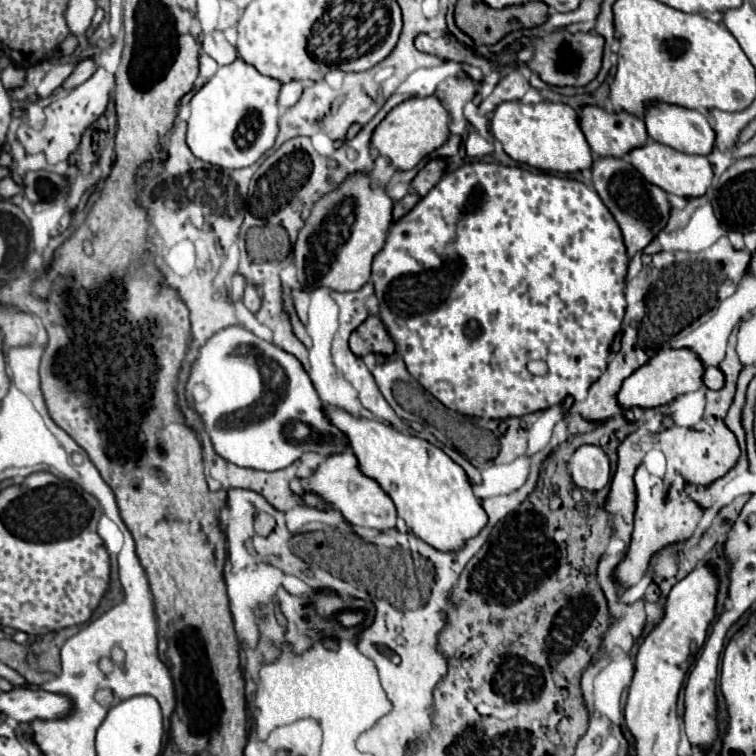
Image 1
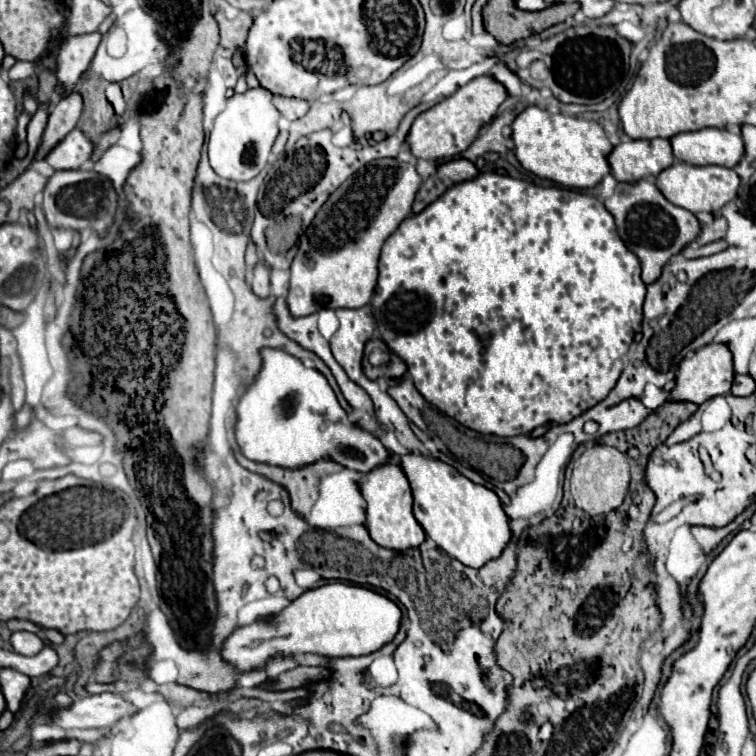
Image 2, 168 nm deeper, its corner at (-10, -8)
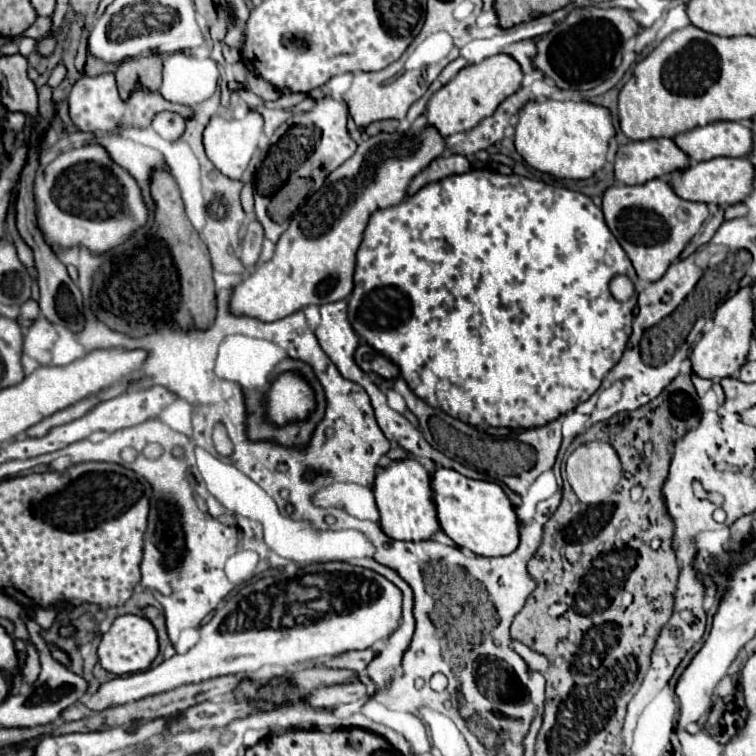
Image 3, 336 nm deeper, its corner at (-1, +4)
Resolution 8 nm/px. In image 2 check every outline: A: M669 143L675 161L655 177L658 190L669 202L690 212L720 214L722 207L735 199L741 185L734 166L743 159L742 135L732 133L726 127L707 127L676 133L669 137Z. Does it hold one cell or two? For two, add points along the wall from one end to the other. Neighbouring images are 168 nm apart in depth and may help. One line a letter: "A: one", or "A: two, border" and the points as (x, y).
A: two, border (675, 161), (686, 161), (693, 165), (724, 165), (733, 169)

